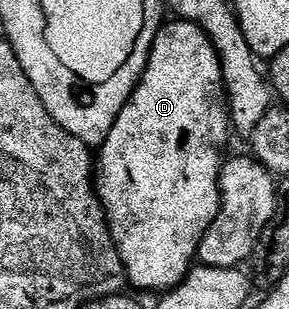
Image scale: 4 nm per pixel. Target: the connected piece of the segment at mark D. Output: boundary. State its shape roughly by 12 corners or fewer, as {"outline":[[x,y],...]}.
{"outline":[[164,22],[97,151],[127,282],[166,293],[219,212],[213,41]]}

